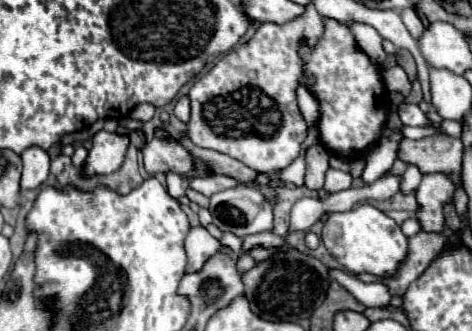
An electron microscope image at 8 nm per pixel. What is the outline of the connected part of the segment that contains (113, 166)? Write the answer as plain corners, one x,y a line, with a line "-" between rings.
99,130
91,140
91,150
85,162
85,174
93,176
115,172
123,164
127,146
129,146
127,136

